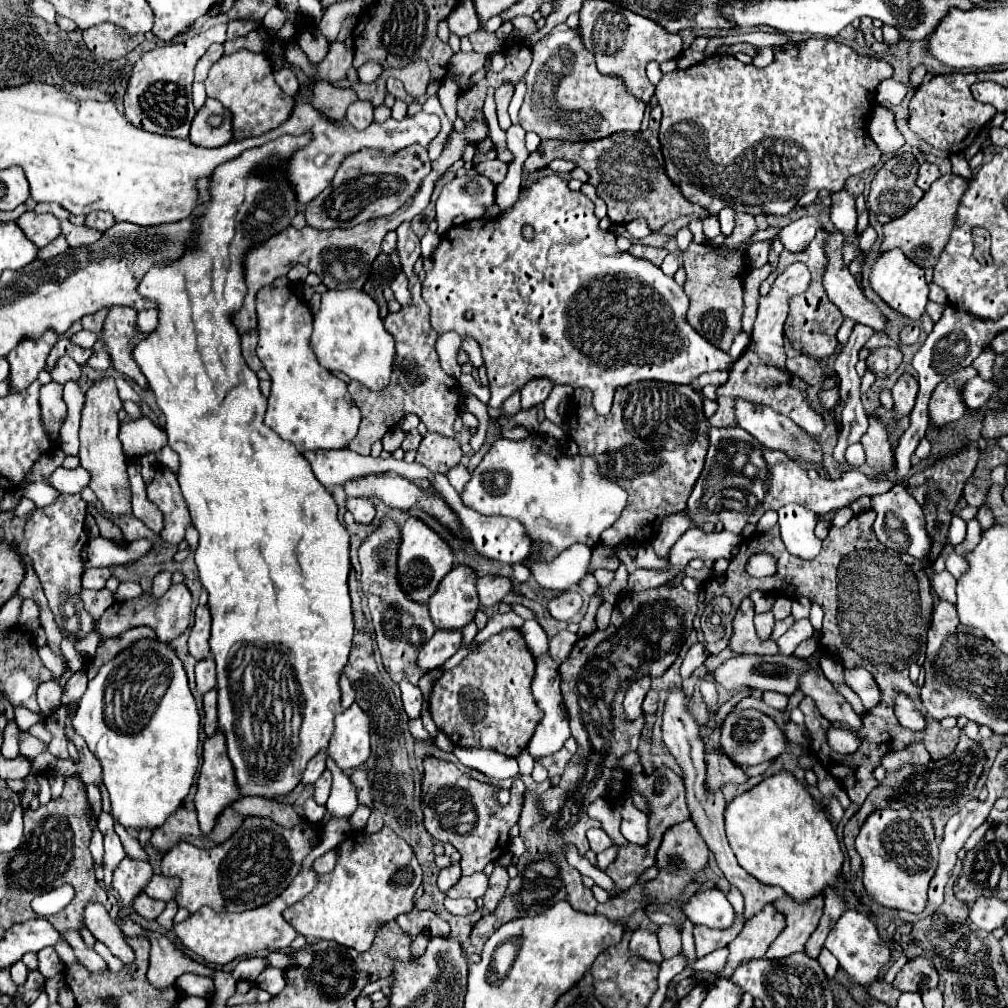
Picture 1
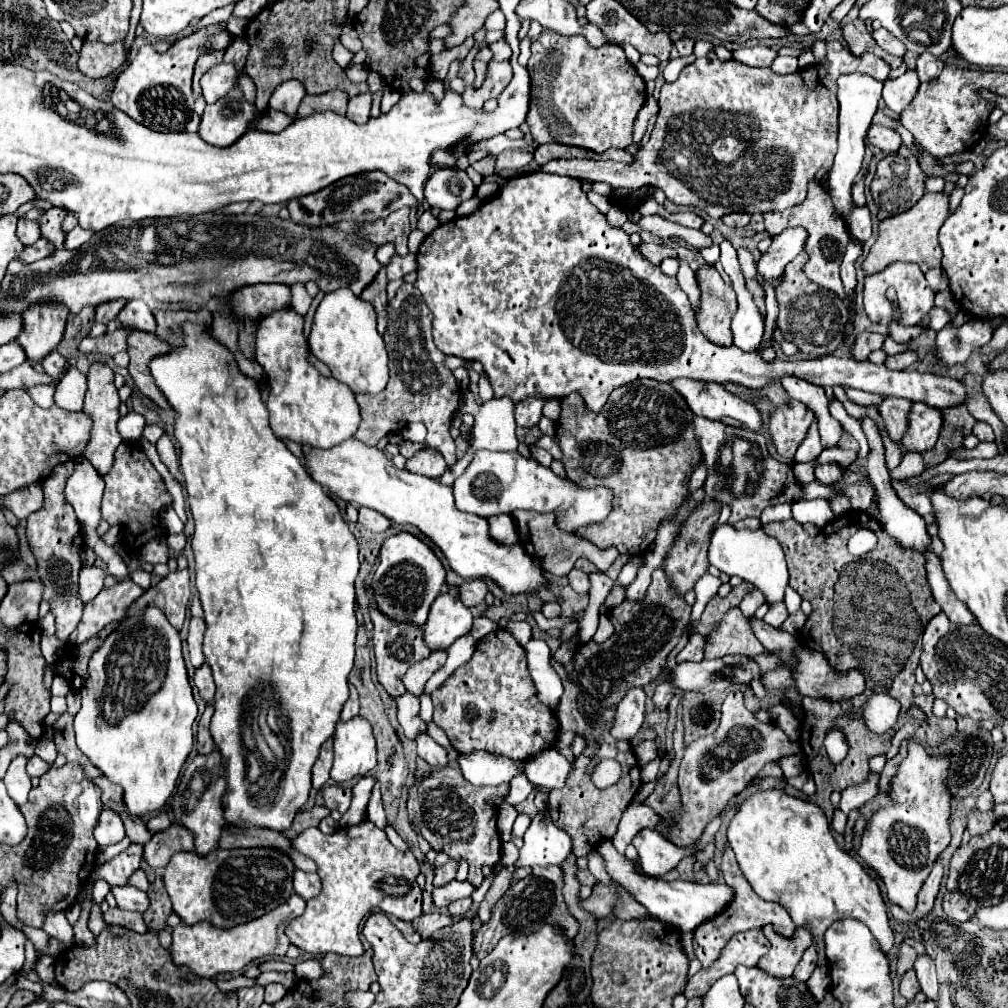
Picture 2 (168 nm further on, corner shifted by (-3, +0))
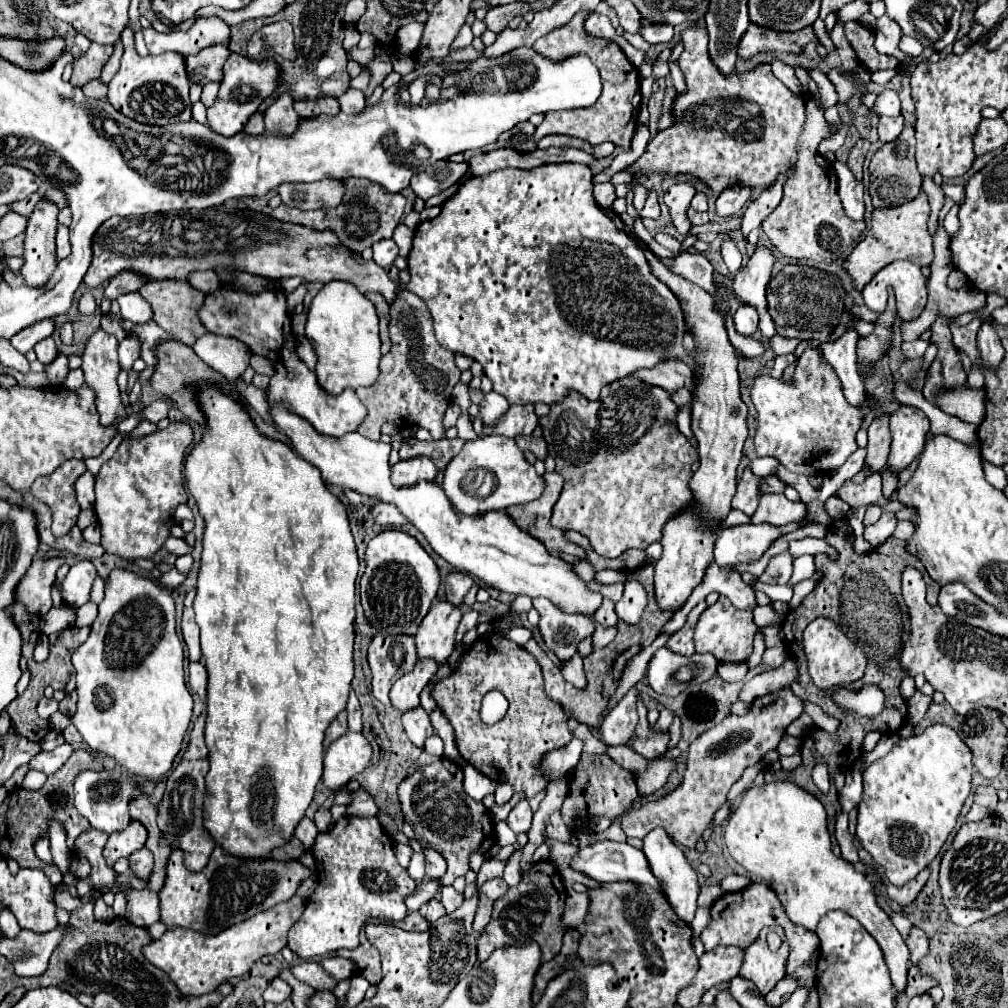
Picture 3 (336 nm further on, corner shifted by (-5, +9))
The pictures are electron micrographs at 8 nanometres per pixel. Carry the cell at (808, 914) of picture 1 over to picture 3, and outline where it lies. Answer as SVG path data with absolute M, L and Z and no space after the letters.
M763 930L757 940L747 948L745 962L741 966L741 976L755 982L761 994L767 994L783 976L787 970L787 956L789 956L789 944L783 938L783 944L779 950L771 950L767 944L767 932Z

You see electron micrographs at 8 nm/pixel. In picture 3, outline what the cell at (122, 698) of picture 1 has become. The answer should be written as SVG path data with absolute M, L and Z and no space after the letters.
M113 570L107 578L105 598L99 604L91 634L73 654L79 694L77 712L73 716L55 712L50 717L51 728L53 724L53 729L62 733L69 724L75 724L93 752L103 752L105 756L115 758L133 776L161 780L169 774L191 722L193 696L185 684L183 658L183 642L177 634L173 598L149 578L141 578L129 570Z

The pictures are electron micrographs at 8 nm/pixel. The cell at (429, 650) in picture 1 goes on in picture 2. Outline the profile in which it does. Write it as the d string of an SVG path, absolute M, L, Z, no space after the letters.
M445 651L443 653L431 653L425 661L419 661L415 665L411 665L411 669L403 675L403 685L405 685L407 693L419 697L423 693L423 687L425 687L427 679L445 663L445 659L447 659Z

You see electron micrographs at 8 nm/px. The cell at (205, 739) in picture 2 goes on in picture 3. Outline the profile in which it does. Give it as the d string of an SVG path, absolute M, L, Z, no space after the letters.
M203 712L197 722L193 724L193 730L191 730L191 736L189 736L189 746L185 750L185 758L187 760L195 760L195 758L207 758L207 746L205 746L205 718L207 714Z

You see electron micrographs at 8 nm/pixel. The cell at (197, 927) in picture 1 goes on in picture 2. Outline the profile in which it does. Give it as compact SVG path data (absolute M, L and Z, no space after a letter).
M293 893L291 899L287 903L283 903L279 909L273 909L271 913L237 925L235 929L211 929L211 925L207 925L203 921L203 925L177 925L173 927L173 943L169 947L171 953L171 961L175 967L187 967L187 971L195 977L201 979L213 979L219 973L237 973L243 967L247 967L251 961L259 959L259 957L273 957L273 955L285 955L289 941L285 935L285 925L299 917L305 911L305 901Z

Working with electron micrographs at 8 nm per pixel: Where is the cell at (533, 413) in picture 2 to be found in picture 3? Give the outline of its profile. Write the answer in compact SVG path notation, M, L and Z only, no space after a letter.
M513 404L509 412L499 420L499 424L495 428L483 428L483 434L501 434L515 438L519 434L531 434L537 424L539 418L533 404Z

